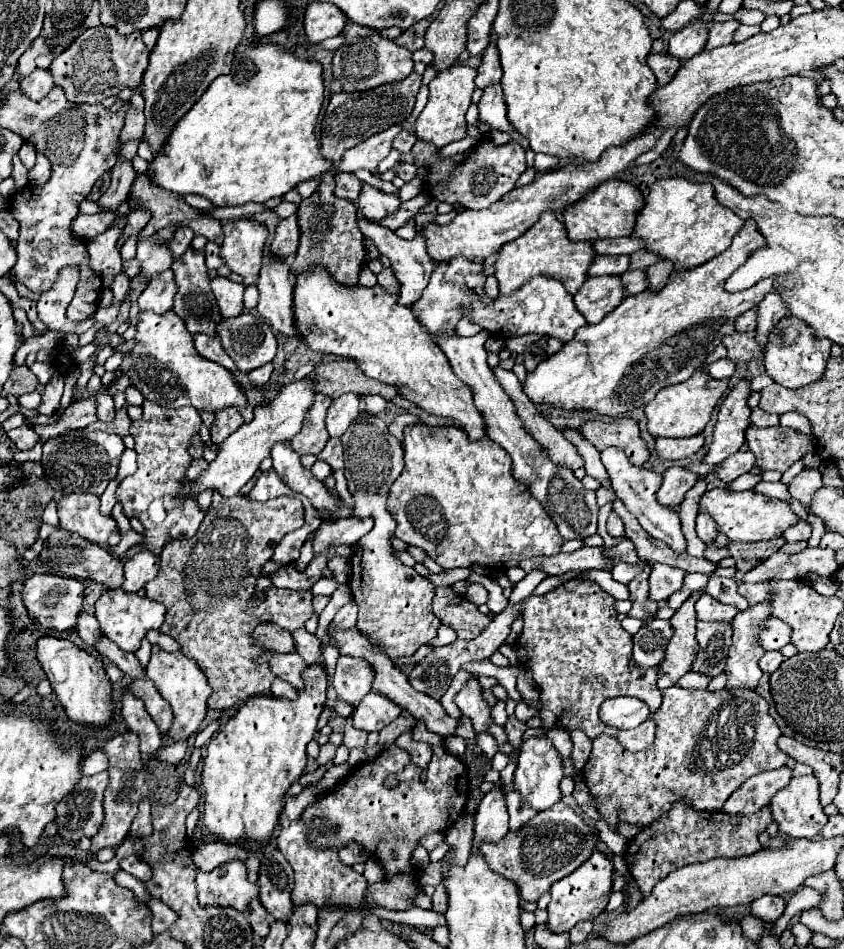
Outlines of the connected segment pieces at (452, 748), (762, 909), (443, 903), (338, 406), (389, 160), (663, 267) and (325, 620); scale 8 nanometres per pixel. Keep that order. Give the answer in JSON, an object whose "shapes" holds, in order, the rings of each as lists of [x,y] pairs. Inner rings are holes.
{"shapes":[[[[451,735],[451,737],[445,739],[445,749],[447,749],[451,755],[463,759],[463,757],[465,757],[465,751],[467,751],[467,745],[465,745],[465,741],[463,741],[461,737],[453,737],[453,735]]],[[[763,895],[761,899],[755,899],[751,903],[751,913],[767,923],[773,923],[781,917],[785,909],[785,901],[781,897],[773,897],[773,895]]],[[[443,885],[435,887],[435,893],[433,893],[433,911],[439,911],[439,913],[445,913],[445,907],[447,907],[447,891]]],[[[345,393],[333,401],[333,405],[329,407],[327,419],[325,419],[331,437],[343,435],[347,431],[347,427],[359,417],[359,413],[361,413],[359,403],[361,403],[361,399],[357,395],[349,395],[349,393]]],[[[393,148],[389,155],[378,165],[379,173],[384,173],[385,171],[389,170],[400,160],[410,162],[410,164],[413,165],[415,163],[415,157],[412,153],[410,153],[409,155],[403,155]]],[[[655,263],[651,267],[647,267],[647,277],[649,277],[649,289],[659,291],[665,281],[669,279],[669,273],[673,271],[673,267],[669,267],[669,263]]],[[[341,584],[339,586],[340,587],[338,587],[330,597],[329,603],[324,608],[323,612],[319,615],[318,627],[315,633],[319,639],[328,642],[329,645],[334,645],[334,641],[325,631],[326,626],[333,620],[339,609],[352,600],[352,593],[349,585]]]]}

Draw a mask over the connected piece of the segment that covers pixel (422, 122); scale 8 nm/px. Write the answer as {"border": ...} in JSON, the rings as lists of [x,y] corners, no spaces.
{"border":[[[453,65],[447,71],[437,73],[437,77],[429,83],[429,103],[423,109],[423,113],[417,119],[415,133],[419,135],[421,141],[427,141],[435,147],[445,147],[451,141],[459,141],[467,135],[467,121],[465,121],[465,111],[471,105],[471,95],[475,91],[475,79],[477,71],[467,67],[467,65]]]}

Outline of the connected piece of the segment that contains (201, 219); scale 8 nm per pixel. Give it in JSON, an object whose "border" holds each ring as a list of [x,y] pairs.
{"border":[[[137,173],[137,179],[133,181],[133,187],[131,187],[131,193],[129,193],[129,197],[127,197],[127,203],[129,203],[131,207],[137,207],[137,209],[143,207],[143,209],[147,209],[147,211],[151,213],[151,219],[149,219],[149,223],[145,225],[145,229],[139,233],[139,239],[137,239],[137,241],[149,239],[153,233],[157,233],[157,231],[163,229],[163,227],[171,227],[171,225],[183,227],[183,225],[185,225],[185,227],[191,227],[191,229],[195,231],[195,235],[203,235],[207,241],[213,241],[213,243],[221,245],[223,225],[221,225],[219,219],[211,217],[211,215],[205,213],[205,211],[199,211],[199,209],[187,205],[187,203],[181,199],[181,195],[177,195],[177,193],[173,193],[173,191],[165,191],[165,189],[153,185],[143,173]]]}

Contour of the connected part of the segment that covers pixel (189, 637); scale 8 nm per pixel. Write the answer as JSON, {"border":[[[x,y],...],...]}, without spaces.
{"border":[[[217,491],[213,493],[213,503],[197,531],[191,539],[169,539],[161,551],[161,571],[153,581],[145,585],[147,597],[159,601],[167,607],[165,623],[161,631],[175,637],[181,643],[181,653],[203,669],[213,687],[209,697],[211,709],[227,709],[235,703],[245,703],[253,695],[271,695],[271,683],[275,675],[269,671],[269,663],[257,663],[265,653],[273,653],[259,643],[255,643],[253,629],[261,621],[271,621],[283,629],[294,632],[304,626],[305,621],[315,615],[313,611],[313,593],[311,591],[293,591],[279,589],[273,583],[265,591],[263,599],[257,599],[257,581],[263,573],[263,565],[271,561],[273,551],[283,535],[299,529],[303,525],[303,505],[293,497],[277,497],[273,501],[253,501],[247,495],[223,497]]]}

